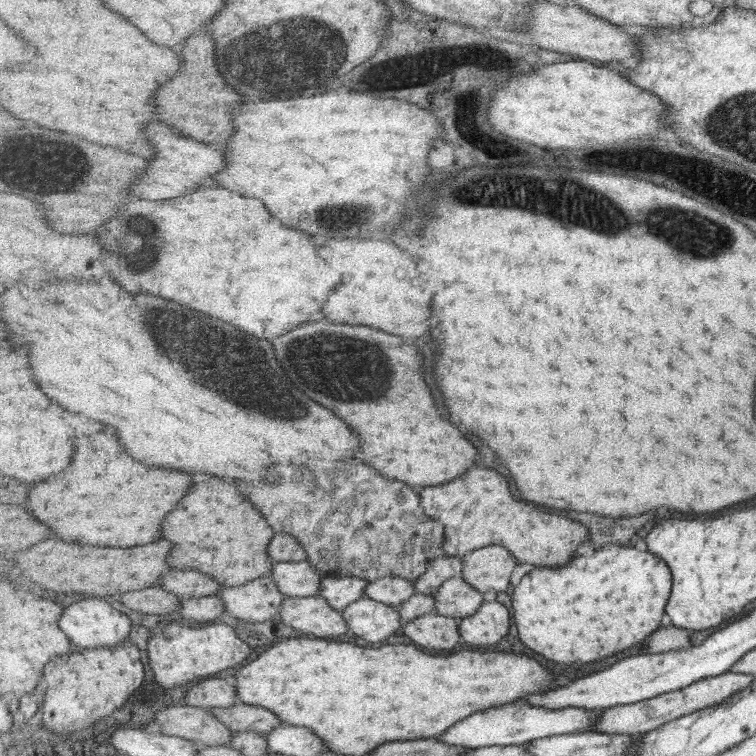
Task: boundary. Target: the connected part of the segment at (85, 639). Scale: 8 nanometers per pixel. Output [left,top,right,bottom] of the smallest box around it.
[59,597,131,649]

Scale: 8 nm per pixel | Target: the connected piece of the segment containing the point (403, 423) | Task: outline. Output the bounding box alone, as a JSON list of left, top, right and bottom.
[273,320,477,486]

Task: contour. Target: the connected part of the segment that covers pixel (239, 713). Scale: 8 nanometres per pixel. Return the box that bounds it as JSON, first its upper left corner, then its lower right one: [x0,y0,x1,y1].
[212,701,285,735]

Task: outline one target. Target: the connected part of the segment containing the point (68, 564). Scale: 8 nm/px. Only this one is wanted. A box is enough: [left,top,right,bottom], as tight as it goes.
[17,540,173,596]

